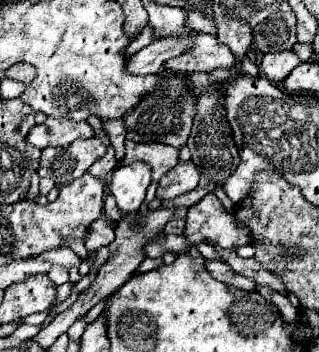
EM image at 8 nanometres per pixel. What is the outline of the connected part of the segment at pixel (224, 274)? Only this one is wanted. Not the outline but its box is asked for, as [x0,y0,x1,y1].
[205,260,257,290]

